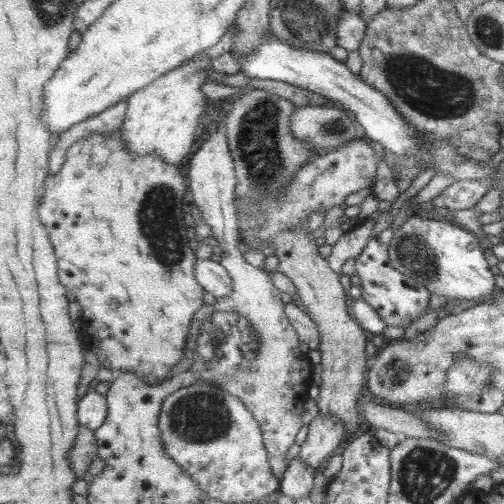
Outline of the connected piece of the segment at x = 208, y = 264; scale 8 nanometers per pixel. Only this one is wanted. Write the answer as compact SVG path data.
M198 259L198 282L207 292L212 293L216 299L229 296L233 286L227 270L219 263L211 259Z

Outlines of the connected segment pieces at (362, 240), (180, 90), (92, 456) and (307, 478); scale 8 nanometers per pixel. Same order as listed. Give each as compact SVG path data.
M376 217L366 218L364 225L358 225L351 231L346 231L334 245L327 261L336 274L342 275L342 266L349 258L357 258L368 244L370 234L376 223Z
M202 57L171 70L129 98L129 112L124 126L126 136L123 138L131 147L131 152L142 156L155 152L170 164L188 163L198 147L200 116L204 116L208 106L208 98L201 87L210 82L204 73L204 68L212 68L210 61L208 57Z
M81 426L81 434L75 442L70 456L70 464L72 464L79 480L84 480L88 473L91 473L94 460L100 457L98 454L98 441L94 430L87 426Z
M297 456L289 462L287 470L282 474L279 489L294 501L307 497L313 489L315 472L316 470L312 469L308 463L304 463L300 456Z

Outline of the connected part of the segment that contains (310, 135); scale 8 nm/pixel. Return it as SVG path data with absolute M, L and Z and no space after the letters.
M339 106L296 107L290 115L290 132L323 152L360 135L353 115Z

